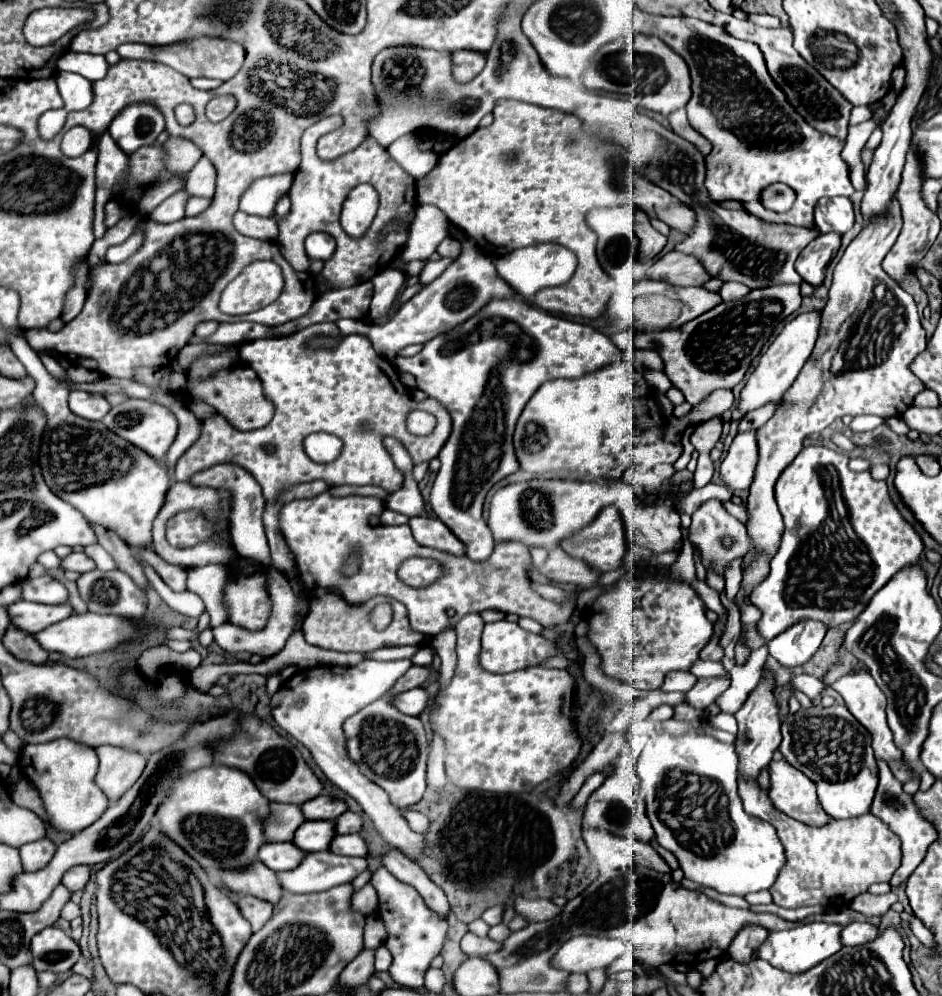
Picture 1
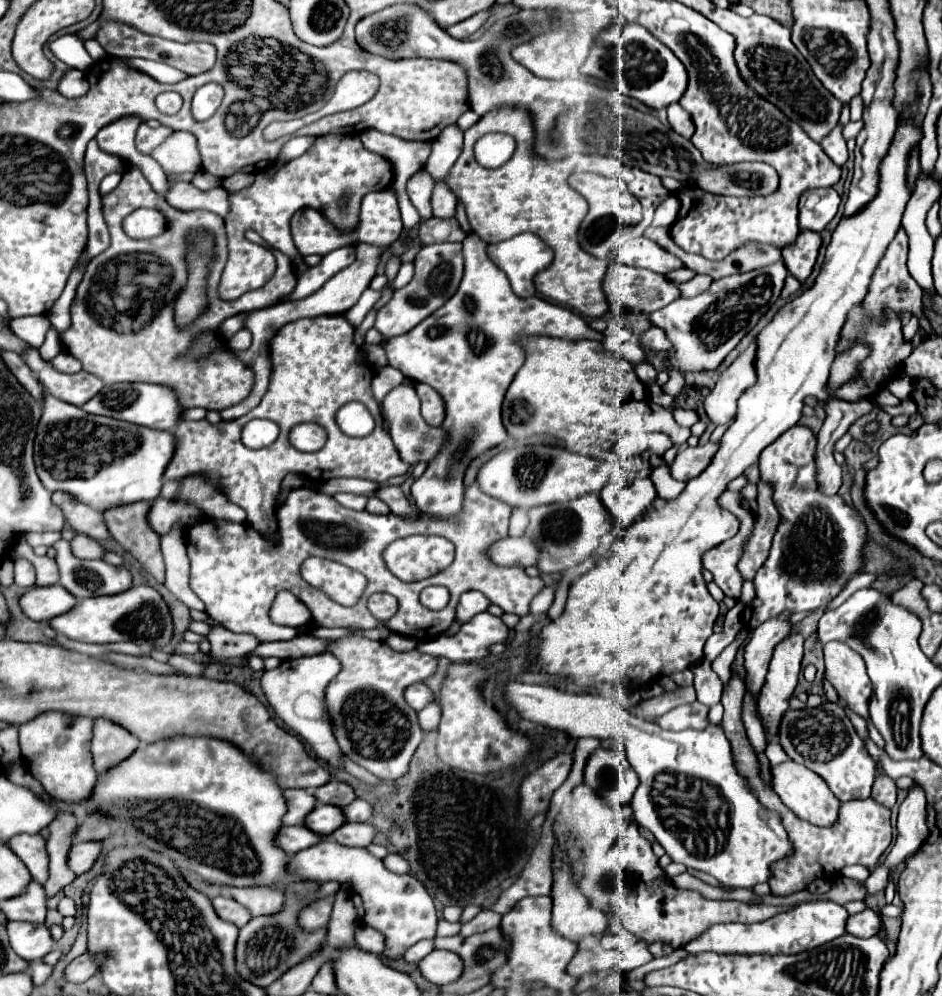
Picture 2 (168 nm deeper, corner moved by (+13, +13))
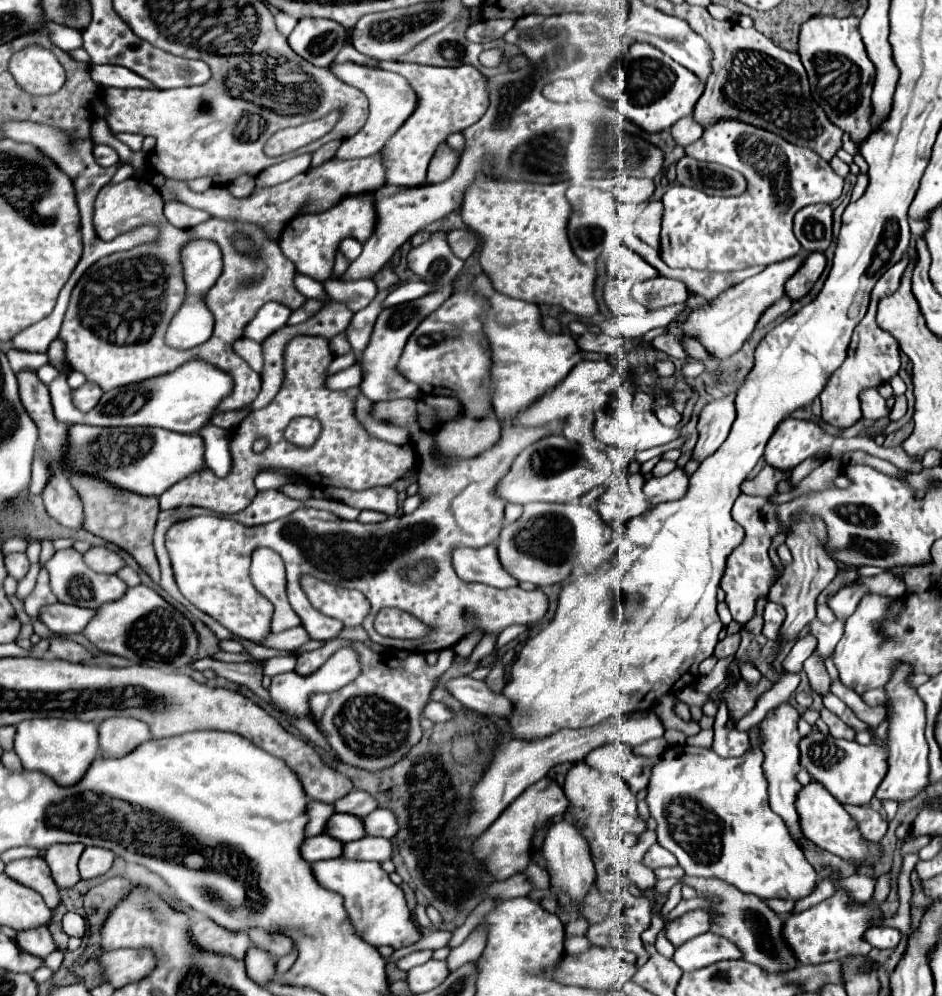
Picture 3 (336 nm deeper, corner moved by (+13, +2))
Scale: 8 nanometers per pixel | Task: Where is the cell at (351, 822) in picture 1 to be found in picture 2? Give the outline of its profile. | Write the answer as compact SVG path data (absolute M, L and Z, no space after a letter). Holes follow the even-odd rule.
M355 799L355 801L353 801L349 807L345 807L343 811L345 811L345 817L347 817L349 821L369 821L369 819L373 817L373 813L375 813L373 805L367 803L365 799Z

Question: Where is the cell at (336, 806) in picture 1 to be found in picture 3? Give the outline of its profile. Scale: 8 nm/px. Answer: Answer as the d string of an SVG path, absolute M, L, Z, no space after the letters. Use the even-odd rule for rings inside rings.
M353 790L345 798L339 798L333 806L335 806L335 812L345 812L345 814L365 818L369 812L373 812L377 808L377 802L367 792Z

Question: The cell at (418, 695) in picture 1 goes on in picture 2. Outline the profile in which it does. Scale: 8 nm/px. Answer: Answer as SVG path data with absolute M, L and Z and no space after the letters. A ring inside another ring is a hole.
M415 683L413 687L409 687L409 691L405 691L405 699L415 711L421 711L433 701L433 691L425 683Z

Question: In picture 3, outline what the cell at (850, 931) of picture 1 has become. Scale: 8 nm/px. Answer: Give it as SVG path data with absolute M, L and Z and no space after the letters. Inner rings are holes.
M869 928L865 932L865 940L873 948L895 948L899 942L899 930L895 930L895 928Z

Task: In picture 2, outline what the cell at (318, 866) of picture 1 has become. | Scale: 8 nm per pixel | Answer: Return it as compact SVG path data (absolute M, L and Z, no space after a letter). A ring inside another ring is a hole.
M323 839L321 843L303 849L289 859L289 869L301 877L313 881L337 881L349 885L351 901L357 909L357 921L361 925L371 925L387 937L385 957L403 957L403 953L421 939L433 939L437 929L437 913L433 899L425 887L411 875L391 873L381 859L373 857L367 849L351 849L333 843L333 839Z

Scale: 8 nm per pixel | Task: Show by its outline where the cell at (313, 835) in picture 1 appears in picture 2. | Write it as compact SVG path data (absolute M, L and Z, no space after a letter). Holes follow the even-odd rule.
M317 805L313 809L313 813L309 813L305 827L309 827L315 833L321 833L321 835L331 835L345 821L347 819L345 819L341 807L337 807L337 805Z

